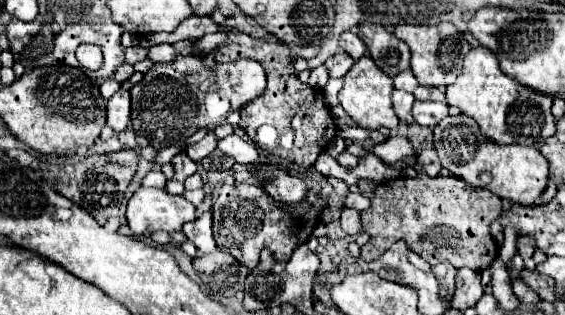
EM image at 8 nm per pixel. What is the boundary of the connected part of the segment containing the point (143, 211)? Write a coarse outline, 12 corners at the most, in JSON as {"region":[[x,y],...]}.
{"region":[[139,188],[127,204],[129,228],[179,232],[195,220],[183,196]]}

